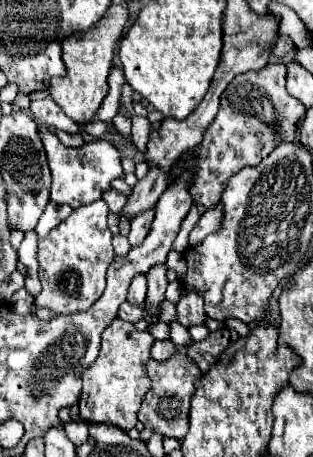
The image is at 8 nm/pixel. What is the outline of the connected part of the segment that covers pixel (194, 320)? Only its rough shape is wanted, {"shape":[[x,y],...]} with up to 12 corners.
{"shape":[[196,292],[178,302],[178,322],[186,328],[206,322],[204,302]]}

